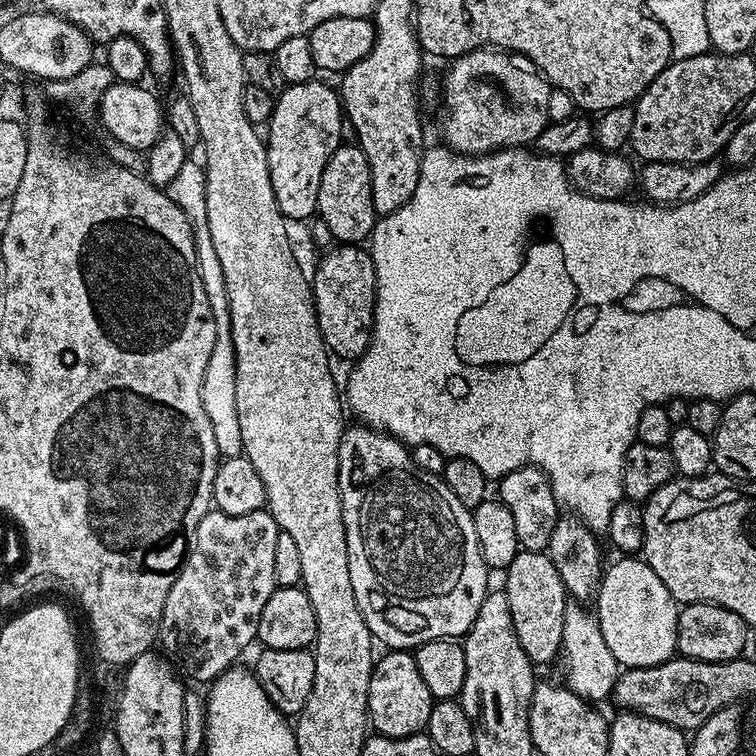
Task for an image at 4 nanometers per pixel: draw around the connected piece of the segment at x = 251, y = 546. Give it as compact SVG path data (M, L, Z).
M209 510L202 522L198 522L198 530L192 540L192 547L188 550L188 557L180 568L174 586L170 586L168 591L158 633L159 647L164 647L163 655L185 677L188 675L192 680L205 682L217 680L227 668L239 661L236 659L251 644L257 643L256 631L262 606L270 602L270 594L274 594L278 587L274 578L274 545L278 543L279 533L276 520L267 510L237 516Z

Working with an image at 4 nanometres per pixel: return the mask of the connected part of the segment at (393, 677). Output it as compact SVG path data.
M389 650L372 666L368 691L368 719L379 735L404 738L423 733L428 726L434 701L422 674L418 674L418 662L408 650Z

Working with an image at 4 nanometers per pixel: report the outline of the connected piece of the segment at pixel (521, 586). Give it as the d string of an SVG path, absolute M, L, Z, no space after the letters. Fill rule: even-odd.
M521 550L503 576L502 591L510 602L514 630L518 634L518 642L522 642L522 650L526 650L526 658L530 658L536 666L550 663L555 656L557 659L564 646L562 620L570 597L554 562L543 552Z

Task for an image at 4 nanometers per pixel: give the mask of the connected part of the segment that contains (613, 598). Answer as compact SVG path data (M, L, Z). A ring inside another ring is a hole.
M628 554L616 559L618 559L616 562L611 561L605 567L594 602L594 611L599 618L599 625L602 628L602 636L606 641L608 652L614 654L615 660L624 668L664 664L673 659L676 652L679 603L643 557Z

